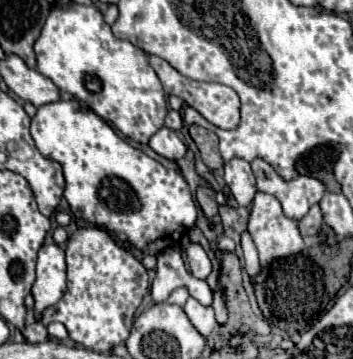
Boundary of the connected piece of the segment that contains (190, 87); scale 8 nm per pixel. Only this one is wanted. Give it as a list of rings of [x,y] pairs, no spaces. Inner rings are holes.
[[[150,56],[150,66],[158,74],[166,94],[174,94],[174,96],[182,98],[188,106],[196,108],[210,124],[214,124],[218,128],[236,128],[238,126],[238,122],[240,122],[240,100],[232,88],[228,88],[224,84],[214,84],[214,82],[190,80],[190,78],[182,76],[180,72],[176,72],[174,68],[170,68],[170,64],[166,64],[166,60],[162,60],[158,56]]]

